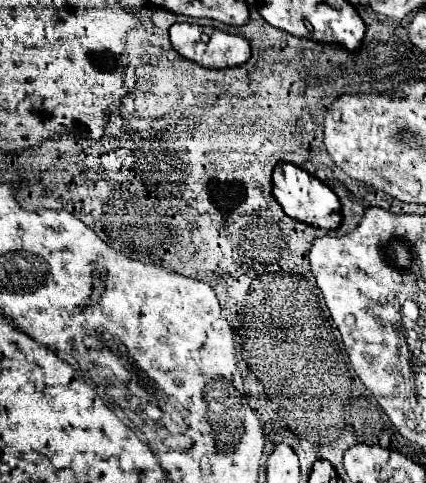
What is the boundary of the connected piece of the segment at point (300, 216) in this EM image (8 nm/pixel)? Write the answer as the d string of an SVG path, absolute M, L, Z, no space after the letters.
M278 162L272 174L272 182L274 182L274 198L278 200L278 204L282 206L282 210L304 224L310 224L314 228L324 228L324 230L336 230L342 224L342 206L338 196L326 186L322 184L318 178L314 178L312 174L308 174L306 170L288 164L288 162Z

